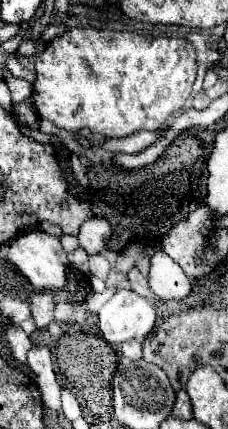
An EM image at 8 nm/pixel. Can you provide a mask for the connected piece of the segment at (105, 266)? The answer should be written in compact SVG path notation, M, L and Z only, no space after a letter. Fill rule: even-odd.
M104 254L90 256L90 272L92 272L96 278L100 278L100 280L106 280L106 278L108 278L110 264L108 264L108 260L104 258Z

